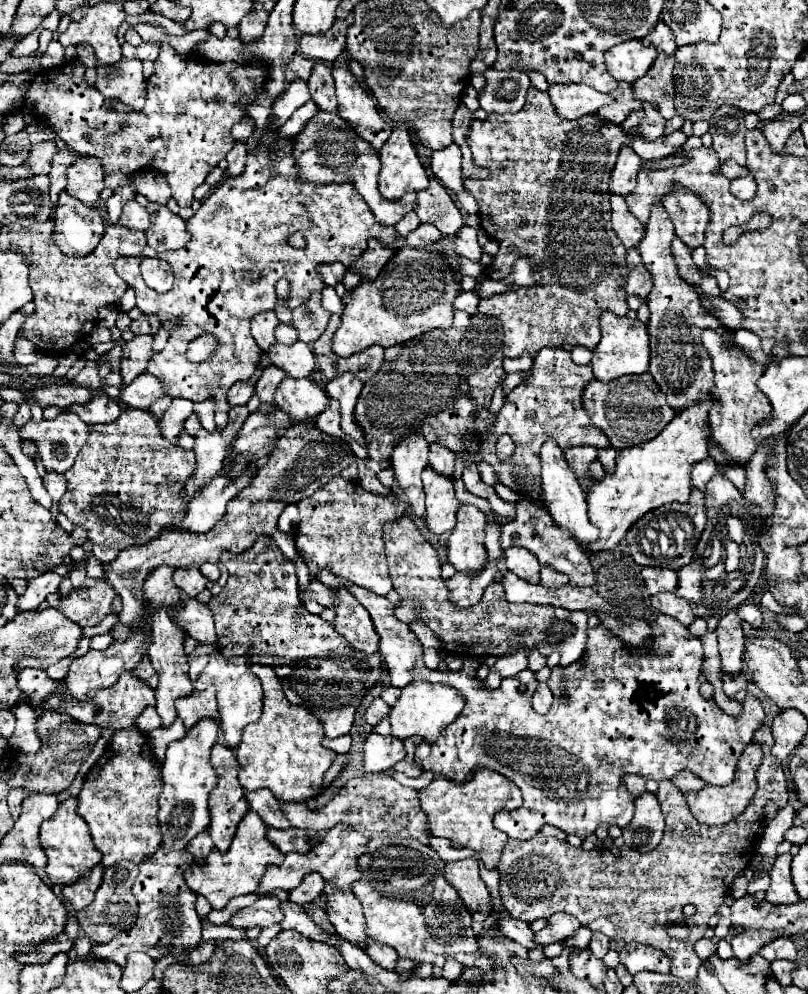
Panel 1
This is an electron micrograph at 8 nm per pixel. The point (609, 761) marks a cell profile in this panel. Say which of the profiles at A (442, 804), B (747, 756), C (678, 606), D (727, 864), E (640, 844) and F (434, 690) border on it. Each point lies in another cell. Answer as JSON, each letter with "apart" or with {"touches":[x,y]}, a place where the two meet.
{"A":{"touches":[501,810]},"B":{"touches":[734,771]},"C":{"touches":[674,618]},"D":{"touches":[522,840]},"E":{"touches":[633,812]},"F":{"touches":[447,685]}}

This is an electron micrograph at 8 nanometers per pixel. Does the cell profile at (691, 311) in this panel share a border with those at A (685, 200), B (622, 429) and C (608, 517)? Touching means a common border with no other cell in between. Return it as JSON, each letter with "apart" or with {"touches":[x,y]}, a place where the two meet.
{"A":{"touches":[669,217]},"B":{"touches":[662,391]},"C":{"touches":[694,404]}}

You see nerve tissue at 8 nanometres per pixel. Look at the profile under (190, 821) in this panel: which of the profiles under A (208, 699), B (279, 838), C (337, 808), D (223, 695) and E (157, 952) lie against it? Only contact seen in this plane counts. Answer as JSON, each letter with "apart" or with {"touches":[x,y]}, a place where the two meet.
{"A":{"touches":[203,718]},"B":"apart","C":"apart","D":{"touches":[220,728]},"E":{"touches":[172,849]}}

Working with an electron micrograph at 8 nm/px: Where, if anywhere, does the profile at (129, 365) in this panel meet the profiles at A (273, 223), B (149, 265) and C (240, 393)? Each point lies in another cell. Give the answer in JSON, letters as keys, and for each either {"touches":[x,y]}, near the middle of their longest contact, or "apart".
{"A":{"touches":[148,362]},"B":"apart","C":"apart"}

